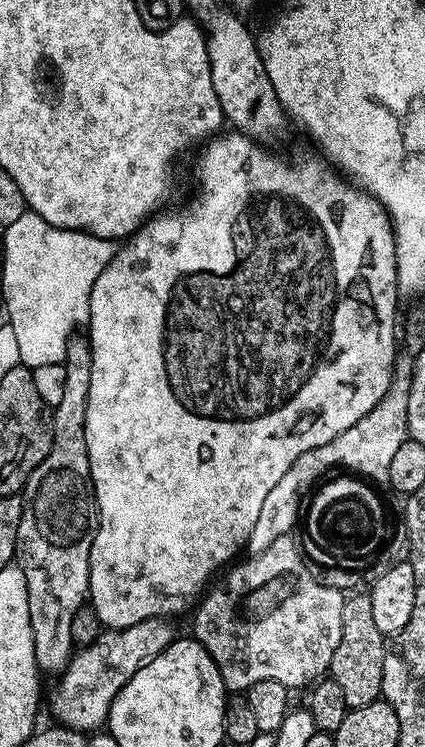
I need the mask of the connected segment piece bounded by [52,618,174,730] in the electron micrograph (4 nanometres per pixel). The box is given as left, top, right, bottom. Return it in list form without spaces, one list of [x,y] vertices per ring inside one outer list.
[[[164,618],[143,620],[129,628],[101,631],[92,644],[77,647],[68,665],[59,673],[56,689],[52,692],[52,712],[66,728],[96,730],[107,721],[108,711],[122,686],[142,667],[150,662],[168,644],[174,633]]]

